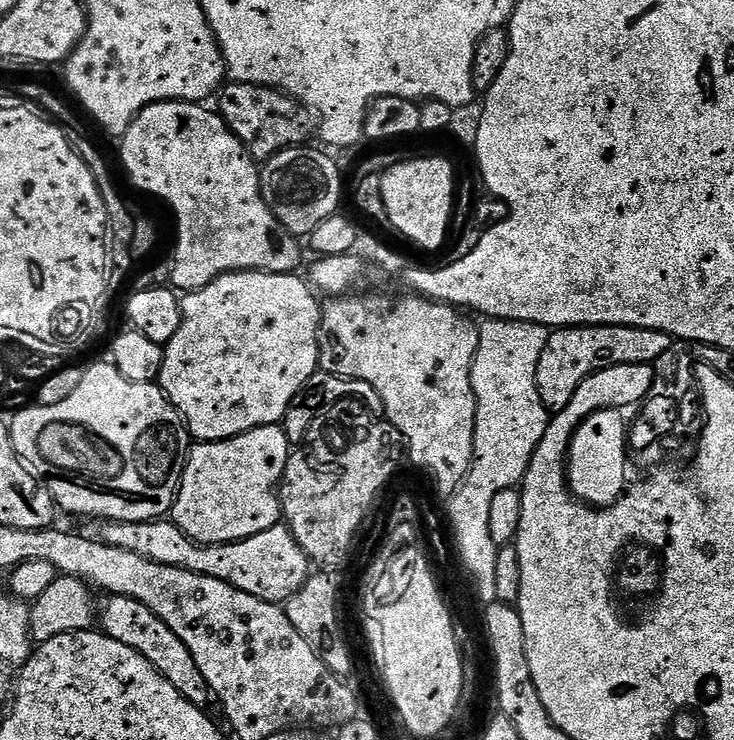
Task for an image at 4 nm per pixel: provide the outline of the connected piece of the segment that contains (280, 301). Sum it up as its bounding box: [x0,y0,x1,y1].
[159,272,322,442]

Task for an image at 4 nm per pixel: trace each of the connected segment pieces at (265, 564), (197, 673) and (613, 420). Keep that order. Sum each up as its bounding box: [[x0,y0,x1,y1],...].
[[99,518,310,606],[98,595,210,705],[568,408,629,508]]

